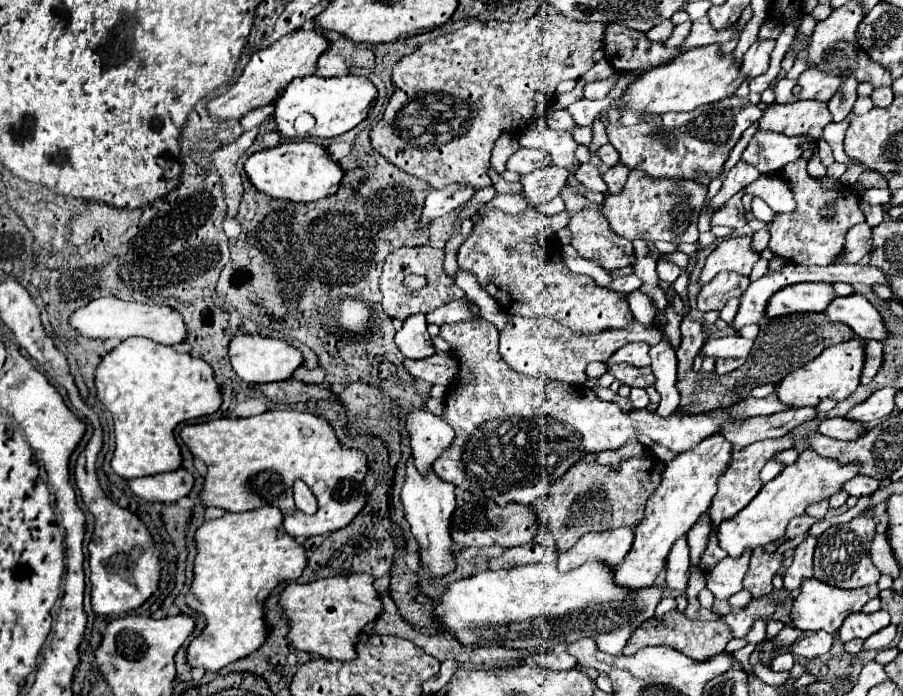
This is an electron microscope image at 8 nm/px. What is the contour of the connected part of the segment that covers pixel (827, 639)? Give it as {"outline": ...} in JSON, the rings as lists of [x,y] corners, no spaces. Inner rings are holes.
{"outline":[[[813,632],[813,634],[805,634],[799,642],[795,642],[793,646],[781,650],[781,652],[795,652],[803,658],[817,658],[829,652],[833,644],[833,634],[825,634],[825,632]]]}

